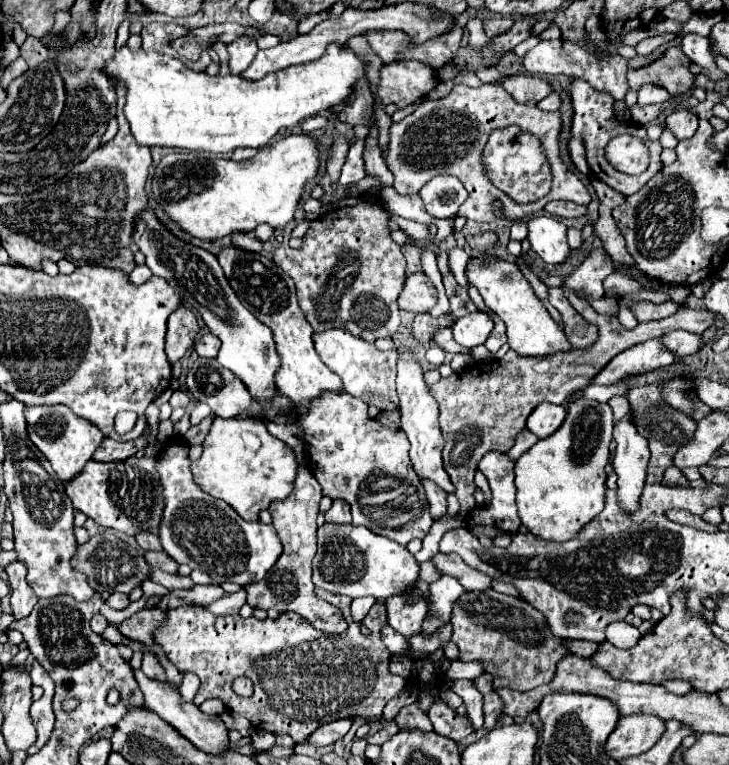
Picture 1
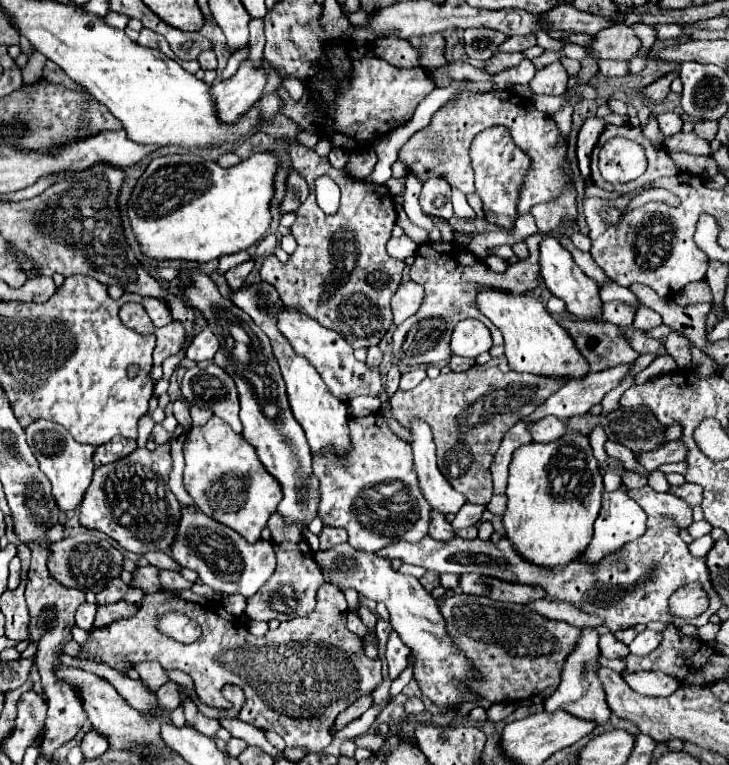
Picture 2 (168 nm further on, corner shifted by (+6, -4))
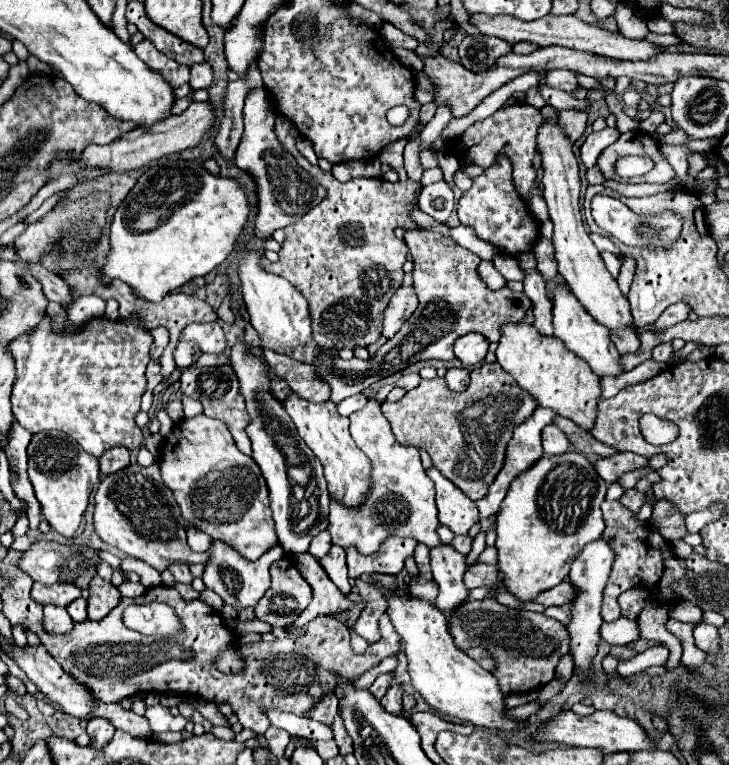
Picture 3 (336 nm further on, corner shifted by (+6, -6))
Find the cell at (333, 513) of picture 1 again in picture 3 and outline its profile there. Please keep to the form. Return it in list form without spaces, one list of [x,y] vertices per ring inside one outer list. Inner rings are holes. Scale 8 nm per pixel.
[[[331,546],[329,554],[325,558],[319,560],[321,566],[325,568],[327,576],[331,578],[331,582],[343,592],[349,594],[351,586],[349,586],[349,578],[347,578],[347,568],[345,568],[345,550],[341,546]]]

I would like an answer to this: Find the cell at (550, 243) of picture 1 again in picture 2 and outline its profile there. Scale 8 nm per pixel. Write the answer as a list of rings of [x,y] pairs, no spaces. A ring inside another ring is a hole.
[[[549,234],[539,244],[539,268],[541,276],[547,284],[547,288],[553,292],[553,296],[563,298],[567,304],[567,312],[577,318],[593,318],[601,320],[601,300],[599,300],[599,286],[583,274],[583,270],[573,262],[573,256],[567,248],[561,246],[561,242]]]

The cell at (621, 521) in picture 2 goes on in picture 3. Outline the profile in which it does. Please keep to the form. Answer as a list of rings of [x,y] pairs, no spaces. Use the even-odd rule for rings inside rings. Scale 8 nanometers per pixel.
[[[597,540],[593,544],[587,544],[583,548],[583,552],[577,556],[577,560],[571,566],[569,572],[569,582],[573,582],[573,586],[577,588],[577,600],[571,604],[571,624],[567,626],[569,634],[571,634],[571,652],[573,652],[573,660],[577,666],[577,672],[581,674],[581,678],[591,678],[589,666],[591,660],[595,656],[597,644],[601,640],[599,636],[599,628],[603,624],[601,620],[601,596],[603,596],[603,588],[607,582],[607,576],[611,572],[611,564],[613,564],[613,550],[609,544],[605,544],[605,540]]]

